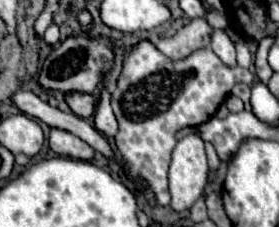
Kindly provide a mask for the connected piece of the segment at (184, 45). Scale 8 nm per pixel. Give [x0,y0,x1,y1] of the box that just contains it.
[157,18,213,60]

